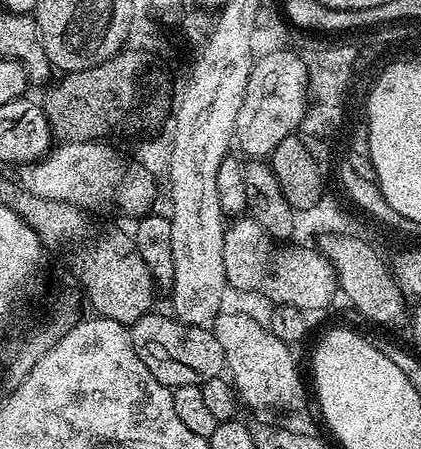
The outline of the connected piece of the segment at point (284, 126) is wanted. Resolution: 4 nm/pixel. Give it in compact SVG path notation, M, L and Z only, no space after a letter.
M280 52L261 59L258 67L252 68L236 117L234 141L236 148L246 158L266 158L284 138L295 135L301 129L308 103L310 79L303 75L304 62L290 52Z

